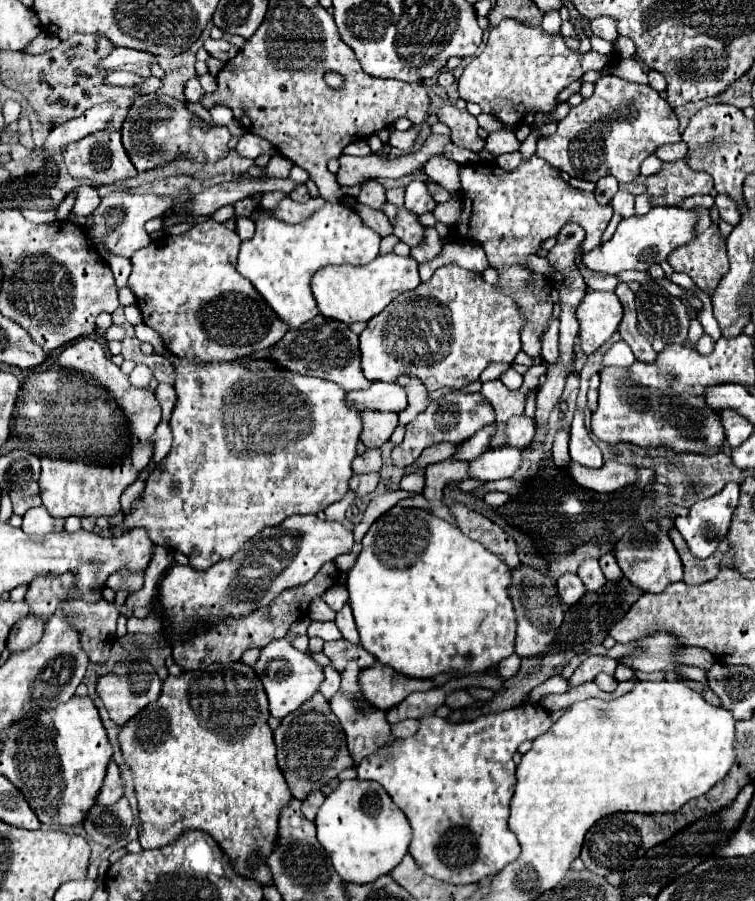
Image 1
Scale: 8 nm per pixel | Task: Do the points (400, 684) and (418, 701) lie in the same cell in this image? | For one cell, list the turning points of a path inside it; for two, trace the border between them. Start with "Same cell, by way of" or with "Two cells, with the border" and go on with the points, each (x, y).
Two cells, with the border (386, 711), (400, 704), (413, 692), (427, 691), (434, 688)

